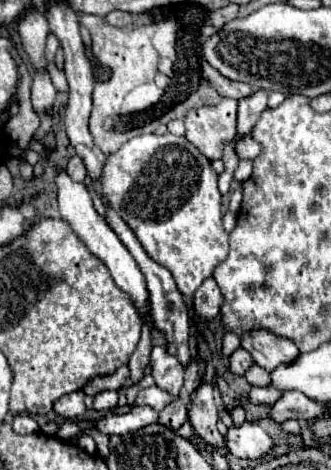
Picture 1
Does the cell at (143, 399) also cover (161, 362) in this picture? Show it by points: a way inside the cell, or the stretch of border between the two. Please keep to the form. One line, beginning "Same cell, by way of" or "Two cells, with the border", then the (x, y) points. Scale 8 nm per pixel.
Two cells, with the border (155, 385), (158, 386), (158, 388), (161, 388), (162, 390), (168, 392), (168, 394), (175, 396), (176, 398)

